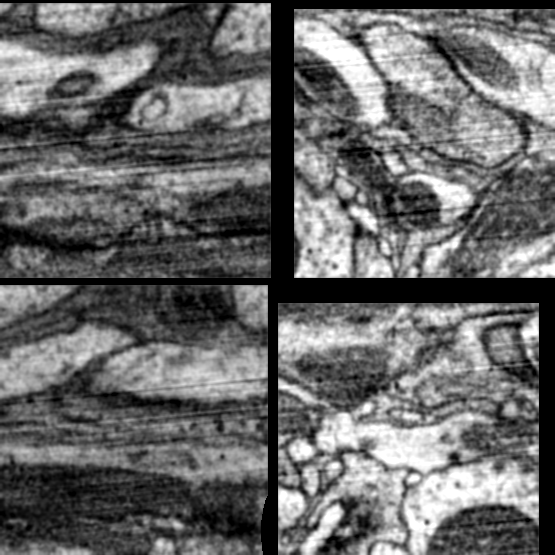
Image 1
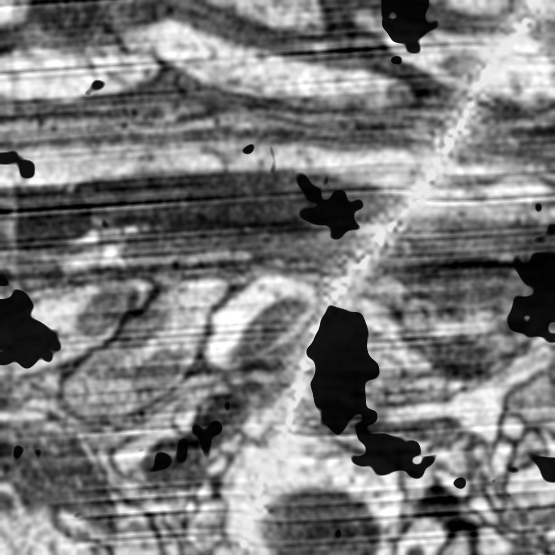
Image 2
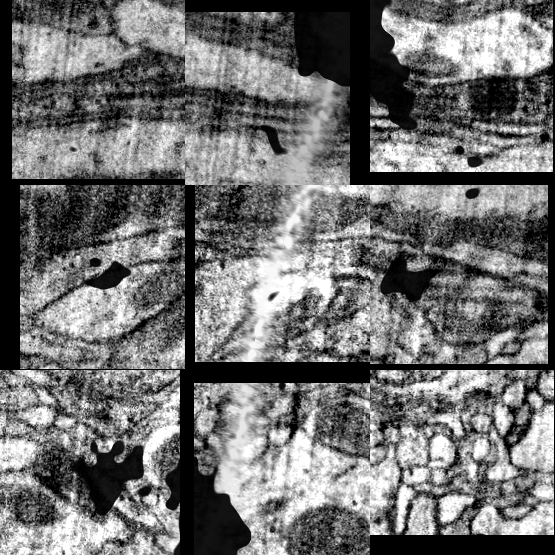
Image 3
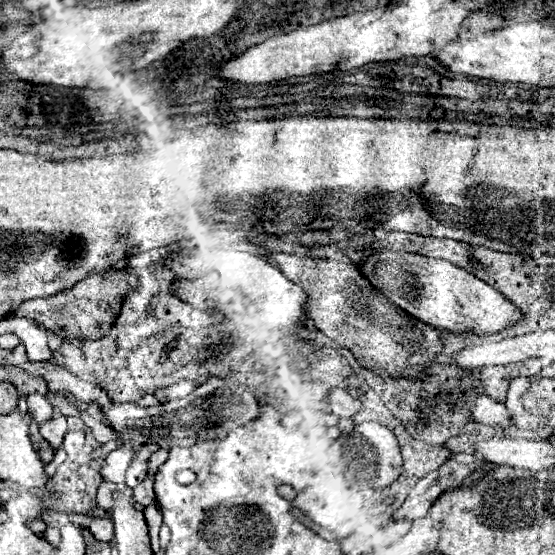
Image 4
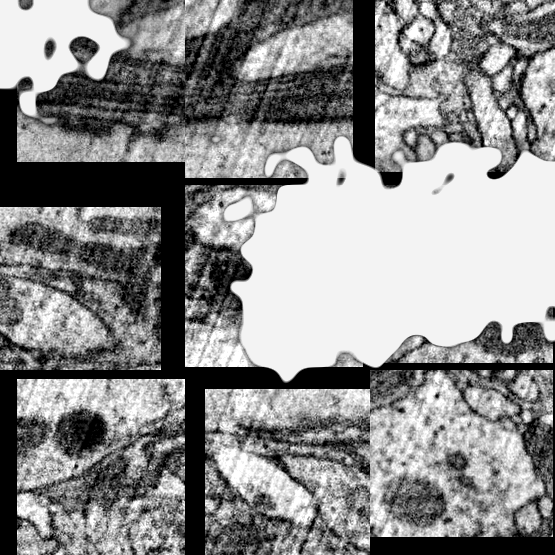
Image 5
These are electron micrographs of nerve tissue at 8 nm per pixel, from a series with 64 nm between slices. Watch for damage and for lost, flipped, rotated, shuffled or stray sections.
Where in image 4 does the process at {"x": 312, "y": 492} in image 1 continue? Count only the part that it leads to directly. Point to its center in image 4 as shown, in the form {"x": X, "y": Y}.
{"x": 54, "y": 431}

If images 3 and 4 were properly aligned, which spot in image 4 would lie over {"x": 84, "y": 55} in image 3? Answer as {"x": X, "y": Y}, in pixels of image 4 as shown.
{"x": 478, "y": 61}

